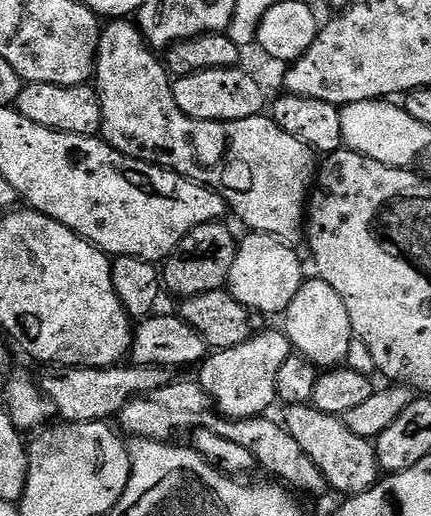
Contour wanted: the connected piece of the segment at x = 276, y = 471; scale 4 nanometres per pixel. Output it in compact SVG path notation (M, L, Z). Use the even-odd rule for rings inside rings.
M170 380L159 391L143 393L139 397L132 397L124 405L119 414L119 422L130 434L130 438L145 437L149 441L172 442L176 433L186 429L206 429L213 431L223 439L231 439L231 443L239 443L256 459L258 466L266 469L273 477L278 477L286 486L291 485L303 493L326 492L327 486L323 471L307 459L303 447L295 443L295 439L285 430L284 424L268 421L268 416L248 417L247 419L224 418L215 408L215 403L209 398L208 393L196 380L177 381ZM289 484L289 485L288 485Z

